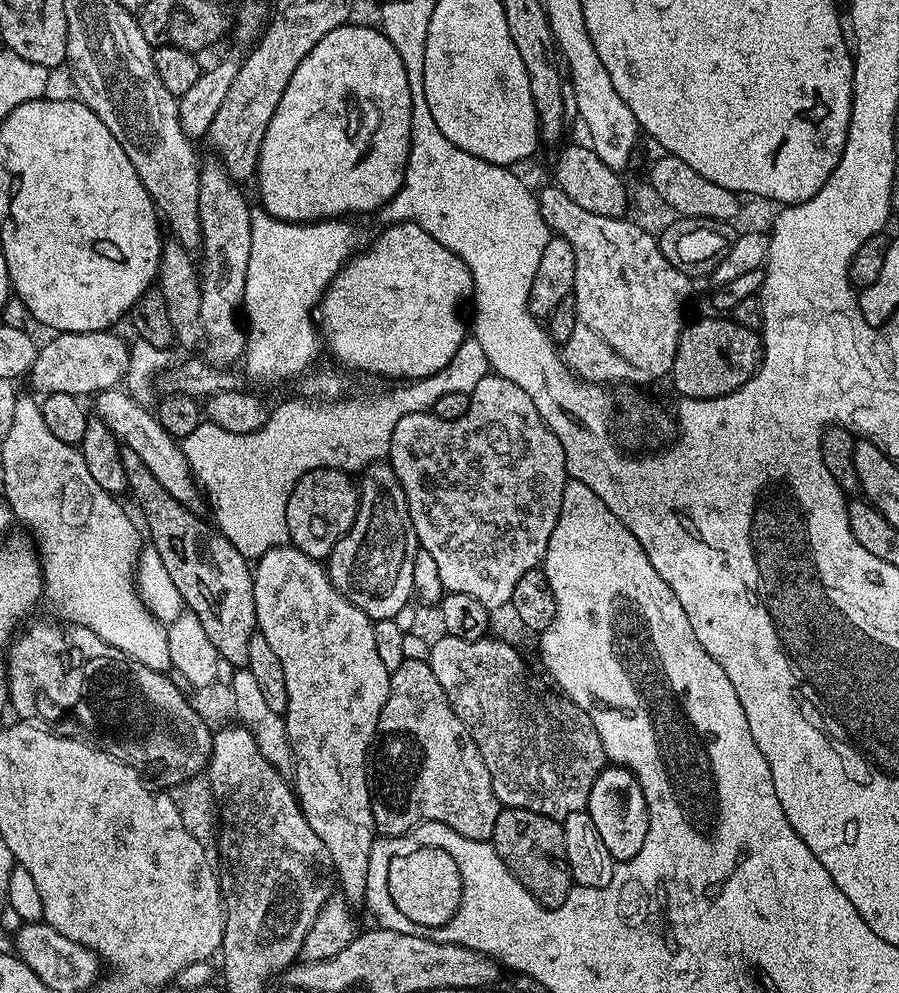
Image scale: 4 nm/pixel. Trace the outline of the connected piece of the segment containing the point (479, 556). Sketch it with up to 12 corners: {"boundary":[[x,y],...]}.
{"boundary":[[530,394],[406,414],[387,459],[447,593],[540,568],[570,477]]}

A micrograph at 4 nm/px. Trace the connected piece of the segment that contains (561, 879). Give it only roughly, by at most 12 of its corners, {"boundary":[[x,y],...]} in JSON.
{"boundary":[[501,807],[490,843],[544,907],[573,888],[561,821]]}

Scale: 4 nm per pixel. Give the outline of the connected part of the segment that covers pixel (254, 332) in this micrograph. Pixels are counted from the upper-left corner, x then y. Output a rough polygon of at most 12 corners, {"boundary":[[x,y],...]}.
{"boundary":[[252,208],[242,365],[299,377],[352,222]]}

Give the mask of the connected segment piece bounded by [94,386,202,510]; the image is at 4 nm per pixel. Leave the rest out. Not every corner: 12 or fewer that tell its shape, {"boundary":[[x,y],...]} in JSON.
{"boundary":[[120,386],[95,415],[146,462],[170,498],[199,509],[183,447]]}

